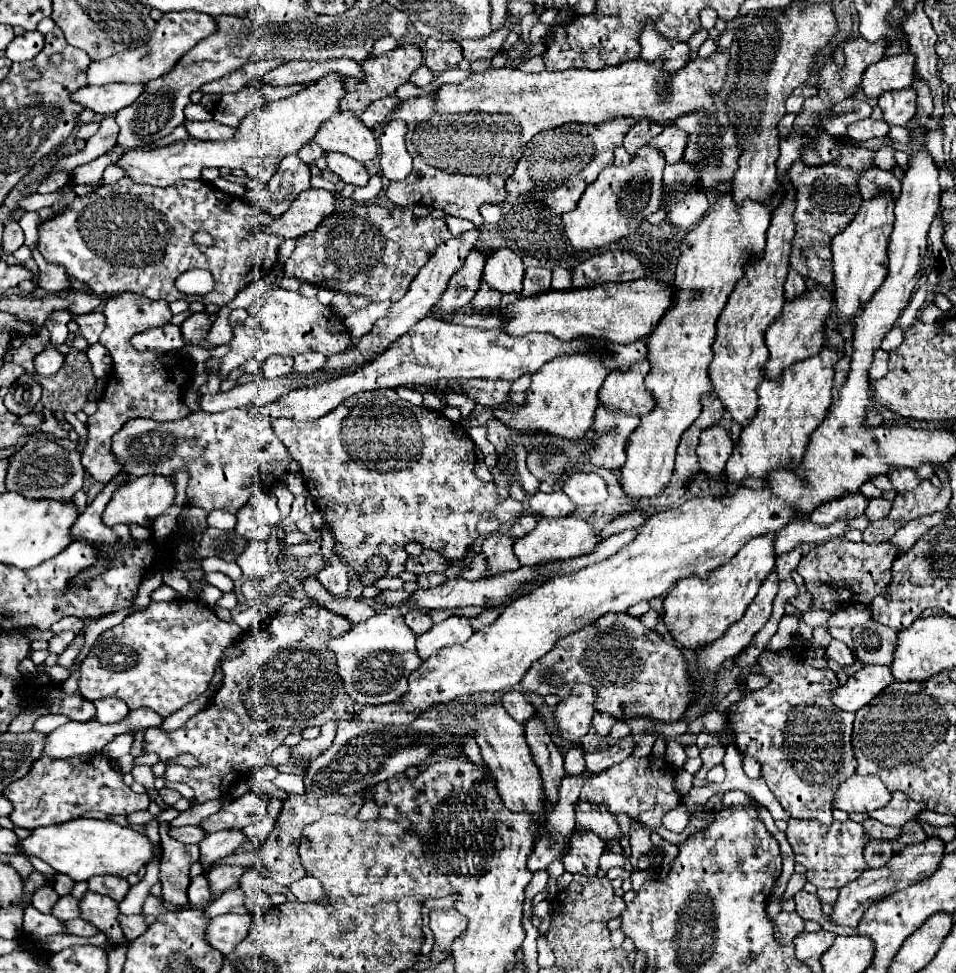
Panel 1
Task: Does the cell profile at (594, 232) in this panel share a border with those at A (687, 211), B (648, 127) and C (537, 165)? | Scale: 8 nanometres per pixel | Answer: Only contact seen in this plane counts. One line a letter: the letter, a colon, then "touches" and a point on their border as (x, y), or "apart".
A: touches (662, 185)
B: touches (641, 146)
C: touches (586, 188)

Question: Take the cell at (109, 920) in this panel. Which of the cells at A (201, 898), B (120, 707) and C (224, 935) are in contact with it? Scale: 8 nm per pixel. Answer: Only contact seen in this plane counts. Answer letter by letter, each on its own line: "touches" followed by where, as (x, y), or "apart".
A: apart
B: apart
C: apart

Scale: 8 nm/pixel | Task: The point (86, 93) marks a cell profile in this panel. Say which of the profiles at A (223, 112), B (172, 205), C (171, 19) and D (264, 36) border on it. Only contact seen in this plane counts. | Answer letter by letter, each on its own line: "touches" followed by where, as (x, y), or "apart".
A: apart
B: apart
C: touches (116, 82)
D: touches (132, 103)

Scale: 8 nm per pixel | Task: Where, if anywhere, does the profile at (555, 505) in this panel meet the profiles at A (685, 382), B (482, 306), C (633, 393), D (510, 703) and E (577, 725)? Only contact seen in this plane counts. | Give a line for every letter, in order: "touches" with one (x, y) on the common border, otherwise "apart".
A: apart
B: apart
C: apart
D: apart
E: apart

